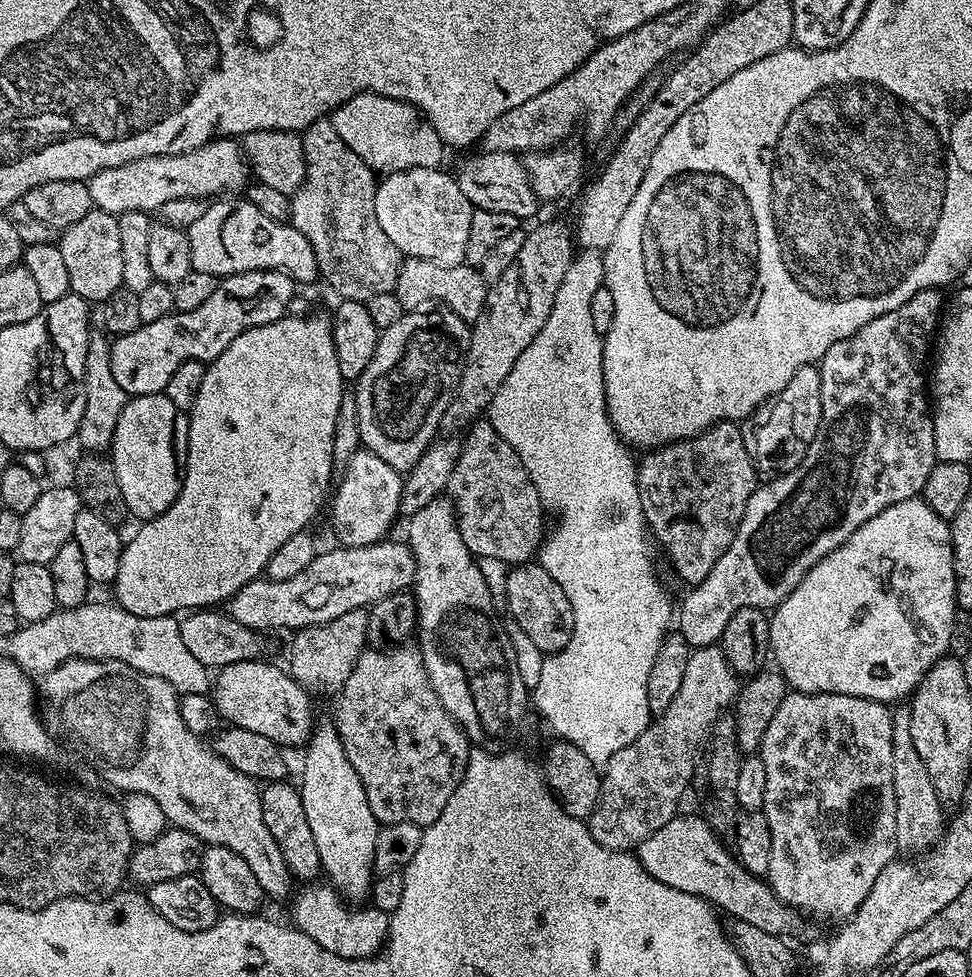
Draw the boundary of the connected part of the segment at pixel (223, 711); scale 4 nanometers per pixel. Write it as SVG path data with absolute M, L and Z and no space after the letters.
M263 659L243 660L223 665L215 673L210 695L216 701L220 719L233 728L262 734L285 749L300 748L308 743L314 729L313 697L283 667L264 663Z

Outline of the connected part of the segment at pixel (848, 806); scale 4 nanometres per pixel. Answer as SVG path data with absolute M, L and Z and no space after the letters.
M789 691L782 706L778 706L778 711L774 713L774 718L770 718L770 726L766 726L758 755L762 766L766 766L766 794L762 797L762 811L766 822L770 822L770 870L766 877L768 885L780 901L801 914L813 912L824 920L847 921L870 894L870 886L874 886L878 874L882 874L887 864L893 863L898 856L894 826L894 730L889 705L846 694Z

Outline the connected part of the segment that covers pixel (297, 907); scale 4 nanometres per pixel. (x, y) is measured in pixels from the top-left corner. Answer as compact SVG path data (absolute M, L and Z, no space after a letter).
M308 882L291 897L291 927L297 928L306 938L314 938L322 950L338 954L347 960L366 960L375 957L383 949L388 938L389 913L371 906L353 907L331 883Z

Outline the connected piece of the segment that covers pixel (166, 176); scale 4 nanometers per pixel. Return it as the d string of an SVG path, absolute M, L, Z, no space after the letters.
M212 138L201 148L177 156L138 158L122 166L95 172L86 183L93 205L101 212L118 217L130 210L155 213L173 198L216 198L221 194L236 194L249 180L250 169L241 145L232 138Z

